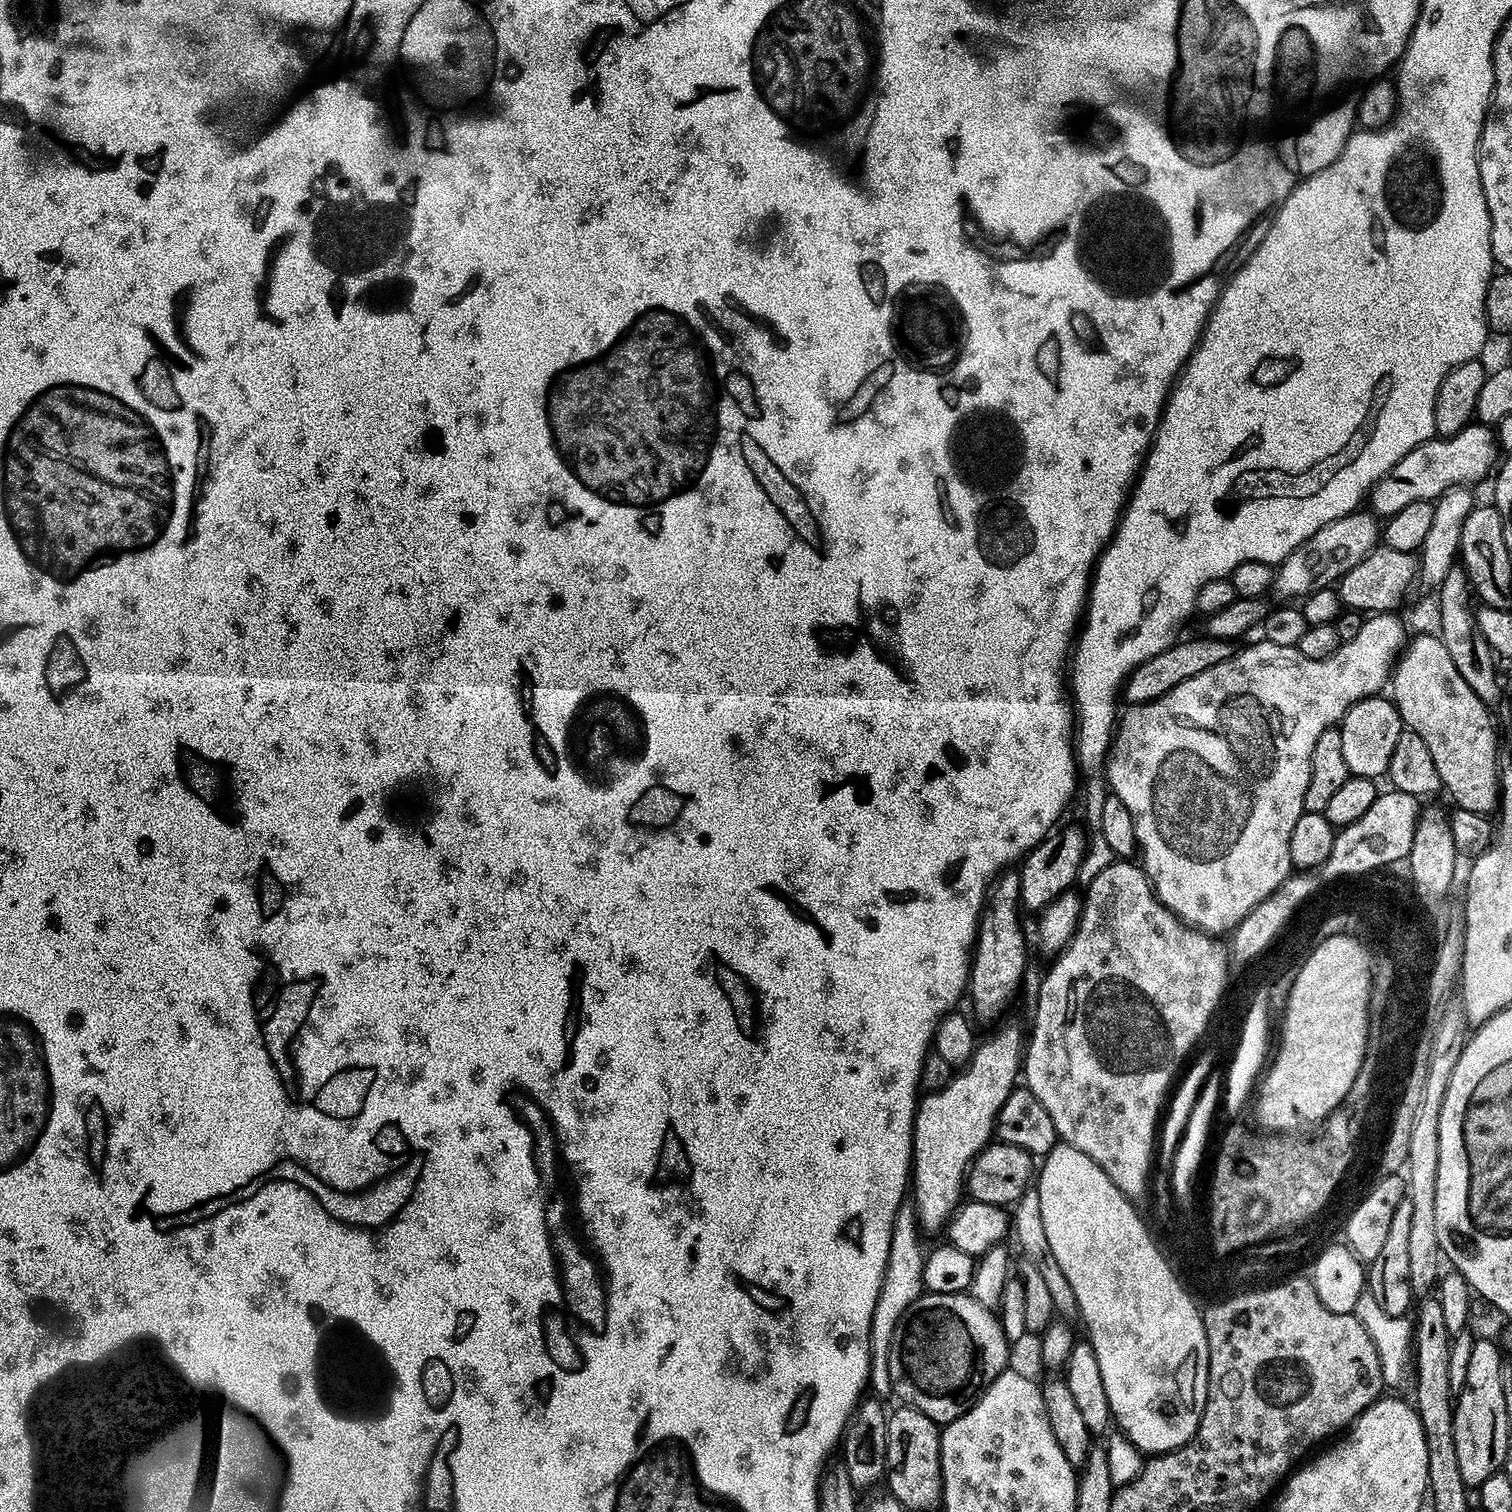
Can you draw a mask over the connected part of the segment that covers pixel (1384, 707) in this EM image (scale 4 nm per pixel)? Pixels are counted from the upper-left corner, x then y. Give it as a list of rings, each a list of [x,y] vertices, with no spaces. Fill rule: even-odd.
[[[1384,694],[1367,696],[1354,706],[1350,706],[1338,727],[1342,734],[1342,754],[1346,758],[1349,773],[1353,776],[1373,778],[1383,777],[1387,773],[1390,758],[1394,754],[1394,746],[1398,746],[1398,738],[1406,731],[1404,721],[1400,718],[1400,711]]]

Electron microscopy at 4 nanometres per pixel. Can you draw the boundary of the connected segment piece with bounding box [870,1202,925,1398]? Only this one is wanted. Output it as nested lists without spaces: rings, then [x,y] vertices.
[[[911,1203],[900,1206],[895,1218],[894,1234],[891,1235],[890,1258],[887,1259],[887,1270],[883,1278],[882,1290],[879,1291],[878,1302],[875,1303],[874,1317],[871,1319],[872,1371],[870,1386],[877,1397],[889,1397],[892,1393],[892,1383],[889,1376],[889,1352],[893,1344],[894,1330],[904,1316],[906,1310],[922,1296],[925,1291],[922,1280],[924,1268],[924,1250],[920,1248],[919,1221],[916,1210]]]

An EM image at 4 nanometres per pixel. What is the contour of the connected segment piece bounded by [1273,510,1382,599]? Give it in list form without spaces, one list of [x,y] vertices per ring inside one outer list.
[[[1357,510],[1327,523],[1277,567],[1273,593],[1282,598],[1301,599],[1337,583],[1377,547],[1381,532],[1379,519],[1368,510]]]

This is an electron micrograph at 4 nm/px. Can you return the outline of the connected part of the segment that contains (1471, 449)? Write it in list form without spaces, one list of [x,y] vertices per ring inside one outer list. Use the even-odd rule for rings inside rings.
[[[1479,422],[1467,424],[1458,434],[1447,438],[1433,438],[1414,446],[1406,458],[1402,458],[1376,484],[1370,493],[1371,511],[1377,517],[1387,518],[1398,514],[1410,502],[1437,501],[1446,490],[1457,486],[1476,486],[1479,480],[1493,475],[1502,449],[1498,436],[1491,427]]]

